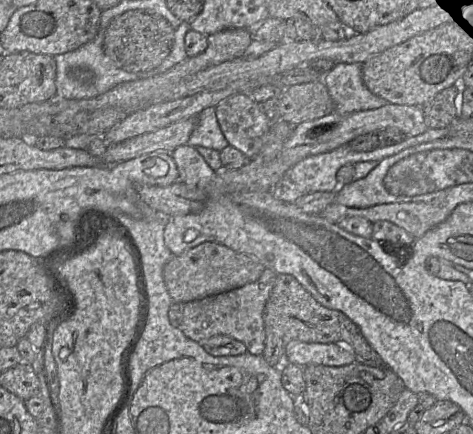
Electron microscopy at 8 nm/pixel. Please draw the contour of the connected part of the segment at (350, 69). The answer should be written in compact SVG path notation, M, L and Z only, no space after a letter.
M360 63L335 64L332 70L324 74L323 82L334 101L334 112L337 114L373 110L388 103L366 87Z

